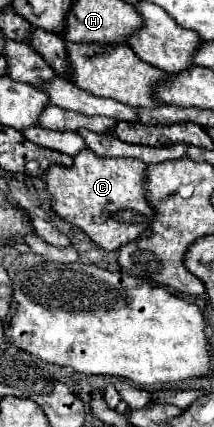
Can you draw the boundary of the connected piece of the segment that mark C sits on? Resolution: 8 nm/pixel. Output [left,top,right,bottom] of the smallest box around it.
[43,148,155,250]

